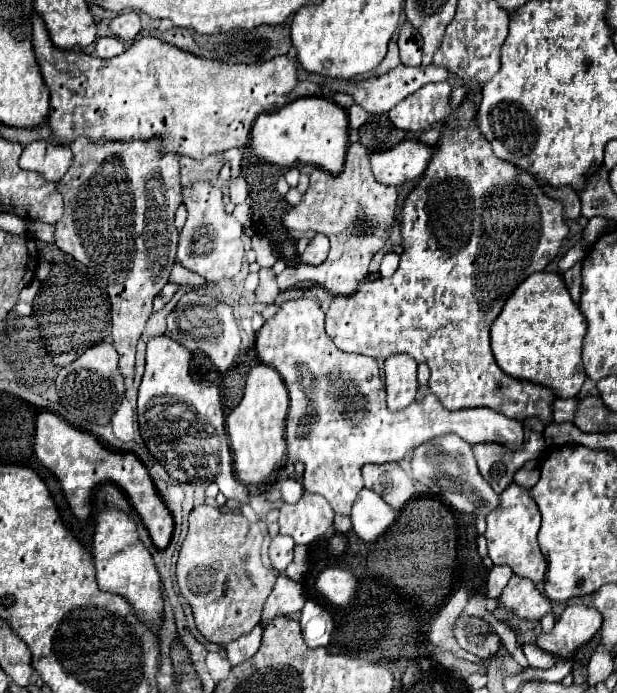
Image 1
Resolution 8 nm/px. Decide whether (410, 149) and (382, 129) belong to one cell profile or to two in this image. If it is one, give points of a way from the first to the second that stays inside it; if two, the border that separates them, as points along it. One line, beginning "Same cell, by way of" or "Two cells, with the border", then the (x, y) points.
Two cells, with the border (371, 154), (390, 150), (391, 148), (393, 148), (393, 146), (397, 146), (397, 144), (400, 144), (406, 138)

